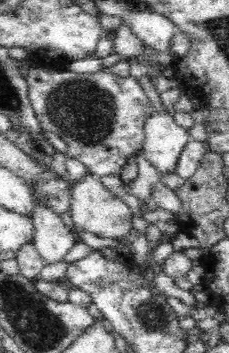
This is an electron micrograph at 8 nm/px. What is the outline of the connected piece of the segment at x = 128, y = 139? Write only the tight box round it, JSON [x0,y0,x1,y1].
[25,65,153,178]

